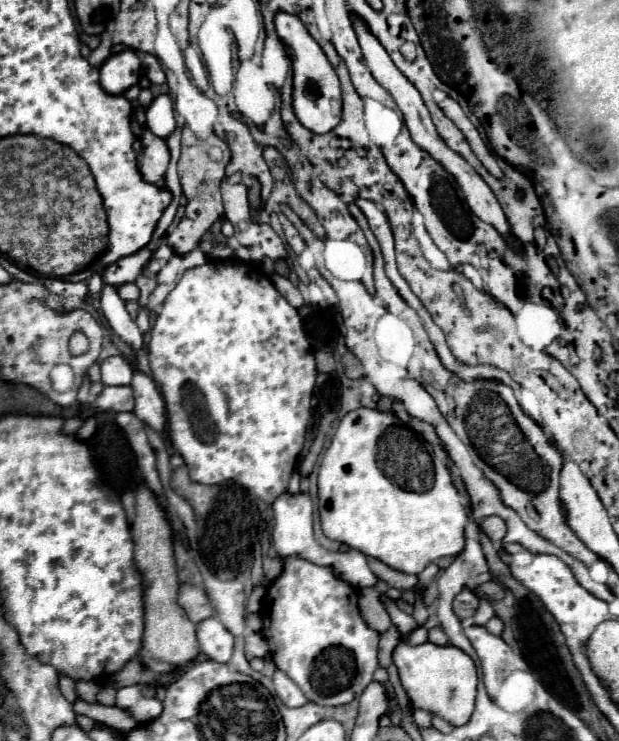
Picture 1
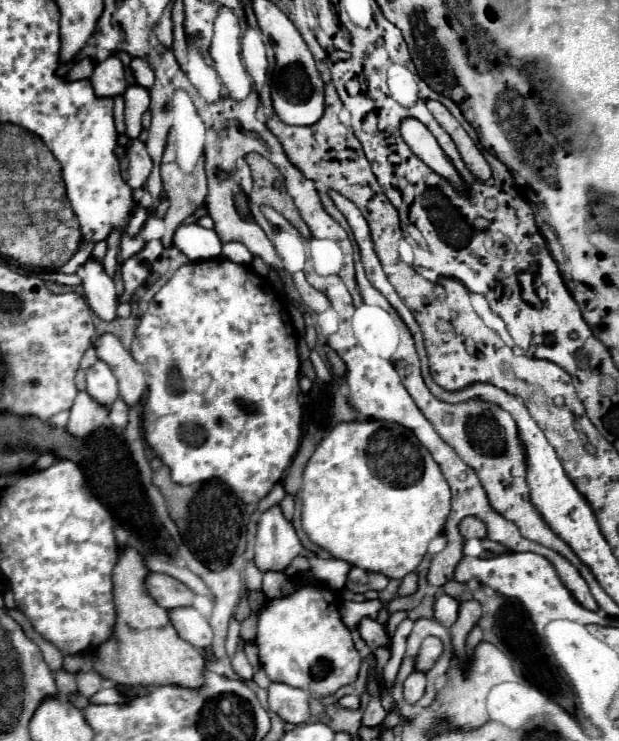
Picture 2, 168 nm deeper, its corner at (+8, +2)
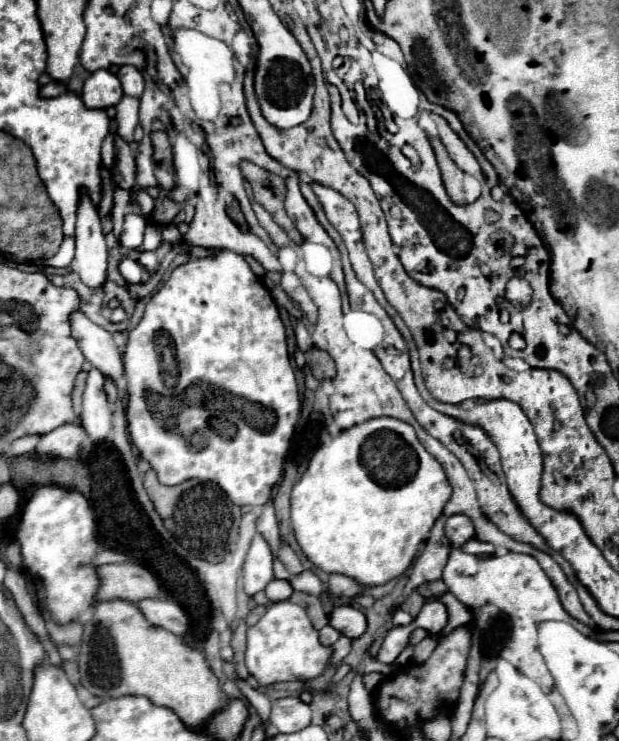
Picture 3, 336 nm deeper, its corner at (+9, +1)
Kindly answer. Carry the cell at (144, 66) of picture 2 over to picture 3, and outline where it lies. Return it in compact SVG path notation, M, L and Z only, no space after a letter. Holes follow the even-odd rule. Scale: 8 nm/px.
M122 66L118 70L118 78L124 86L124 94L132 94L136 98L142 96L144 92L144 76L140 74L140 70L136 66Z

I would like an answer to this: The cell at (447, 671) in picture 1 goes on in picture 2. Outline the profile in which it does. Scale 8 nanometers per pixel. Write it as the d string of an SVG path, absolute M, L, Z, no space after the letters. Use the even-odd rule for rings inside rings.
M363 617L363 619L359 621L357 629L359 629L359 633L361 633L361 639L363 639L369 647L373 647L373 649L391 643L385 627L383 627L381 623L377 623L375 619L371 619L371 617Z

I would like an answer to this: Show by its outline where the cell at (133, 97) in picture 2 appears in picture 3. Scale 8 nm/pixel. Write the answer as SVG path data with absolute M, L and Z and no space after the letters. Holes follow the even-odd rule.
M124 96L116 106L118 134L126 142L132 142L132 134L138 124L138 110L140 110L140 98L134 98L134 96Z

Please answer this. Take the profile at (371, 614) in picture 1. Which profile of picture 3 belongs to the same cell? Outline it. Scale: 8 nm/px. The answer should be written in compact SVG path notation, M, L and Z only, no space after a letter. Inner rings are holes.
M340 636L340 640L332 648L332 664L340 664L352 652L352 640L348 636Z

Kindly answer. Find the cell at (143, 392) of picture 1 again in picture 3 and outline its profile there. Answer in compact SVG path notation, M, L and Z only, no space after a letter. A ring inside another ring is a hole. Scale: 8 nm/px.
M82 312L72 314L72 336L76 338L84 358L98 368L108 380L112 380L116 386L126 386L126 374L124 374L124 356L114 346L114 338L108 330L102 326L90 322Z

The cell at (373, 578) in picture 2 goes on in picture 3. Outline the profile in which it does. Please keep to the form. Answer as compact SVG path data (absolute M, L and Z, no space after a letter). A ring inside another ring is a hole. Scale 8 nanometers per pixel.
M330 574L330 580L328 580L328 592L332 596L342 596L342 598L348 598L348 596L356 596L364 590L362 584L358 584L354 578L350 576L344 576L344 574Z

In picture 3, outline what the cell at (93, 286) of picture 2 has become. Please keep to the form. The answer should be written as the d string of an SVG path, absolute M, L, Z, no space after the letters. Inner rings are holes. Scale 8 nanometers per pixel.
M86 194L80 198L78 222L75 226L75 256L72 270L80 280L98 290L106 282L106 240L100 226L100 216Z

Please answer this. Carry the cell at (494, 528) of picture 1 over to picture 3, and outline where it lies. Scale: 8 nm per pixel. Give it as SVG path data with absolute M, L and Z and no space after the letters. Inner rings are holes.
M456 514L452 518L448 518L446 522L446 536L448 540L452 542L452 546L462 546L464 542L472 540L474 538L474 524L468 516L462 516L462 514Z

